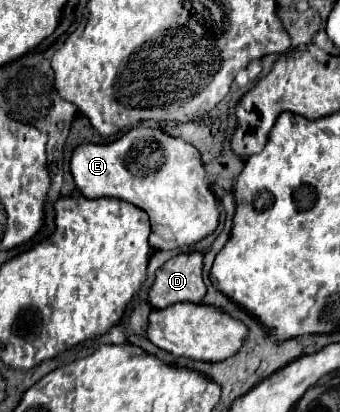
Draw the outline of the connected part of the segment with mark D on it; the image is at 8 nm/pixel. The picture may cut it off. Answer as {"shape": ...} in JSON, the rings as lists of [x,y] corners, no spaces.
{"shape":[[[189,252],[189,254],[177,254],[175,258],[167,260],[155,274],[155,282],[149,288],[149,304],[153,308],[167,308],[177,302],[201,302],[207,286],[203,284],[203,254],[201,252]]]}

